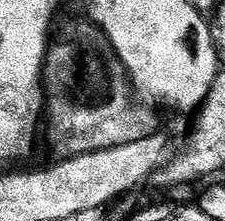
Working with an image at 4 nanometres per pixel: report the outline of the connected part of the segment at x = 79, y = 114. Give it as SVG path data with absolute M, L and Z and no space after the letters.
M82 19L67 20L60 28L58 25L54 29L53 39L47 46L47 58L43 61L45 134L47 130L47 140L59 158L109 150L129 142L141 142L141 138L149 138L160 131L159 116L155 113L158 111L137 99L125 66L103 35L103 30L95 27L90 19Z

